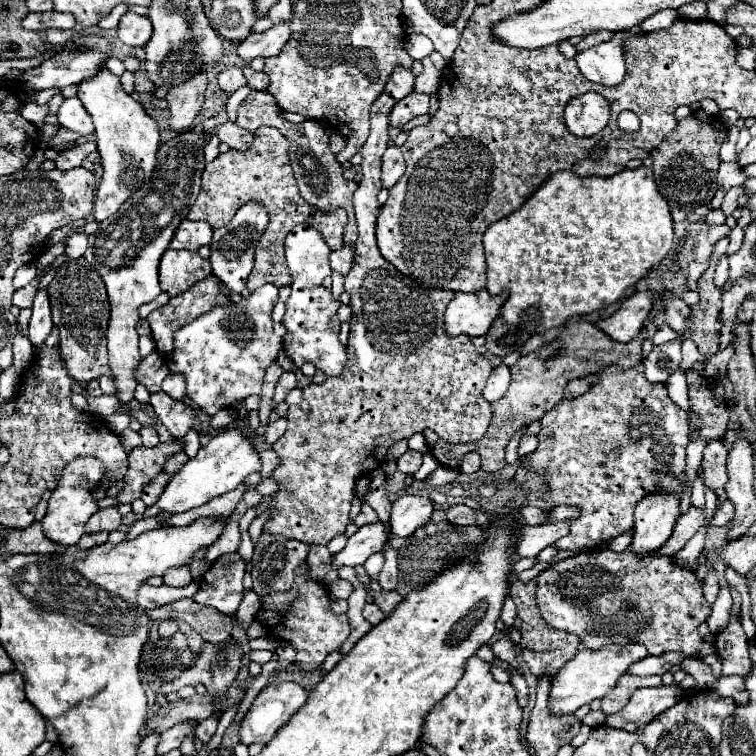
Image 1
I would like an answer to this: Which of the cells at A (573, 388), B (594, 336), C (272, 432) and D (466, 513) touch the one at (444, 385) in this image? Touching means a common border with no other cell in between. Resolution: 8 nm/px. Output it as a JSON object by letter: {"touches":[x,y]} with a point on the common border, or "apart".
{"A":"apart","B":{"touches":[461,443]},"C":{"touches":[282,434]},"D":"apart"}

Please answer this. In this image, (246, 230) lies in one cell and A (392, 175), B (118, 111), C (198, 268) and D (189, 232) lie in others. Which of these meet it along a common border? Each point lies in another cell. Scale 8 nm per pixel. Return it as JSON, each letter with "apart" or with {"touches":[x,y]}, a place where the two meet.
{"A":"apart","B":"apart","C":{"touches":[210,265]},"D":{"touches":[211,236]}}

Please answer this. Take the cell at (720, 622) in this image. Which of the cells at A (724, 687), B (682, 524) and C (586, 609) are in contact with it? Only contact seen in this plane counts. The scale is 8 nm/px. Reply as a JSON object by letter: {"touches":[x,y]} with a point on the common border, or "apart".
{"A":"apart","B":"apart","C":{"touches":[710,612]}}

